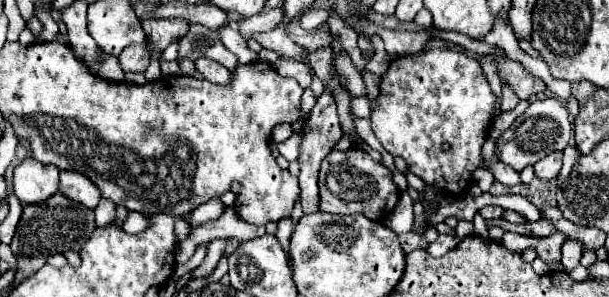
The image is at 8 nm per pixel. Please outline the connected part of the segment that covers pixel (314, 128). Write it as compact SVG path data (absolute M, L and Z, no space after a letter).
M325 90L319 98L315 108L311 110L309 118L305 120L305 136L301 142L301 150L299 150L299 186L301 186L301 206L305 214L317 212L319 210L319 190L317 190L317 174L319 174L319 166L323 162L323 158L333 150L333 146L341 140L343 130L339 126L339 116L337 116L337 106L335 100L331 96L331 90Z

